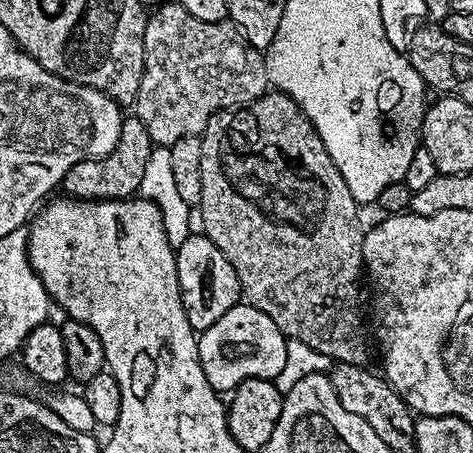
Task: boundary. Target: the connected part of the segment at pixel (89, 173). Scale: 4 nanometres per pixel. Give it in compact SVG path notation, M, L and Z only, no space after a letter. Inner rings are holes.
M135 114L125 115L120 121L120 137L114 150L96 160L83 160L70 166L64 175L63 195L74 200L126 200L135 197L142 186L142 174L153 147L150 134L146 134L146 126L142 126L140 119Z

